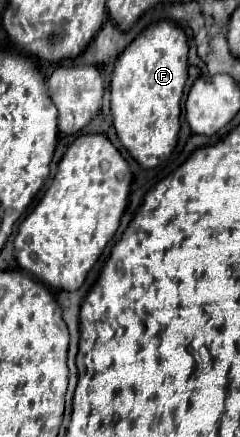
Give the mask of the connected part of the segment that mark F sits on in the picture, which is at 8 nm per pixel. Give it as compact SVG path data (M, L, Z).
M157 21L147 25L117 57L113 75L111 75L111 115L115 131L123 143L123 147L137 159L145 169L157 167L159 163L167 161L173 147L177 145L179 133L179 113L181 113L181 97L187 81L187 55L189 43L187 35L181 27L171 21Z

